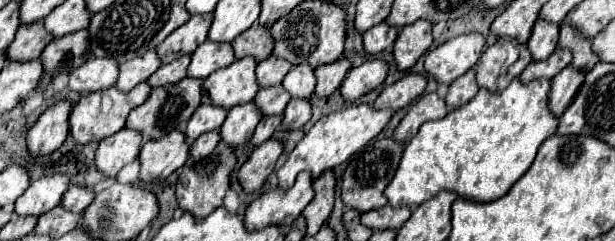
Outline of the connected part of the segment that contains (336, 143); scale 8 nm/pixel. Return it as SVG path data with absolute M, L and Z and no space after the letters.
M355 104L355 106L349 106L341 112L333 112L333 114L323 116L321 120L317 120L313 124L313 128L295 146L295 150L289 154L287 162L275 170L277 186L281 190L289 190L295 184L297 174L303 170L311 172L313 178L319 178L319 174L323 174L325 170L333 170L335 166L343 164L361 146L365 146L371 138L375 138L385 128L385 124L389 122L391 116L393 116L391 110L375 110L369 104Z

